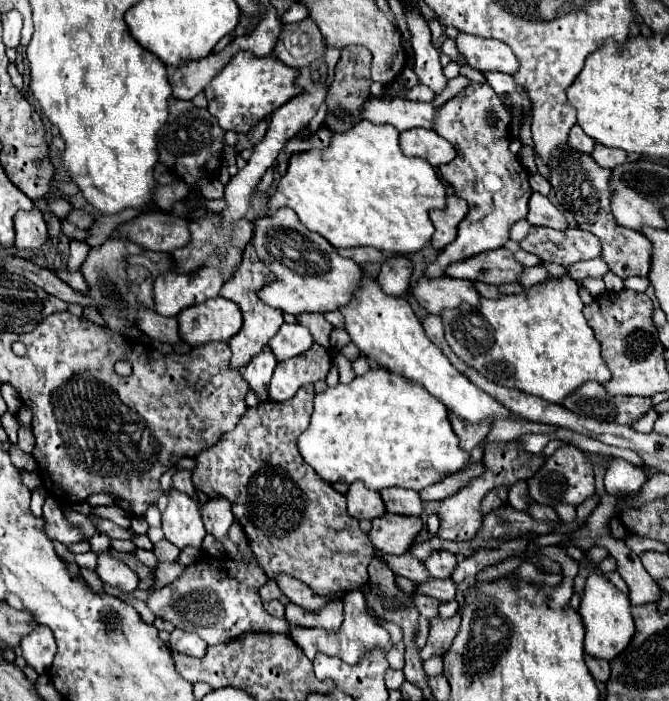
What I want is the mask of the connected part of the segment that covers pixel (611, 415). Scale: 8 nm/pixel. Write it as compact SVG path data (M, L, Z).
M587 381L575 389L567 401L561 401L561 405L583 417L629 425L637 417L645 415L653 401L649 397L613 397L603 389L603 385Z

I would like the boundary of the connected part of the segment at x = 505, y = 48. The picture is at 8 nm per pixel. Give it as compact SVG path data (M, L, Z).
M459 33L455 37L455 43L459 53L465 57L467 65L471 65L477 71L501 71L511 75L519 67L511 47L497 39Z

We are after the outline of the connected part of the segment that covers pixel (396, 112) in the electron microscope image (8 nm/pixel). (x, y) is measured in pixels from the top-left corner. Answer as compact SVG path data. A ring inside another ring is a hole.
M377 97L367 101L367 109L363 109L363 119L371 123L389 123L397 131L425 127L431 129L435 115L435 107L431 103L409 101L401 97Z

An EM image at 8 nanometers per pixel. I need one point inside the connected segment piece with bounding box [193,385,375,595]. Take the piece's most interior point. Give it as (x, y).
(297, 523)

